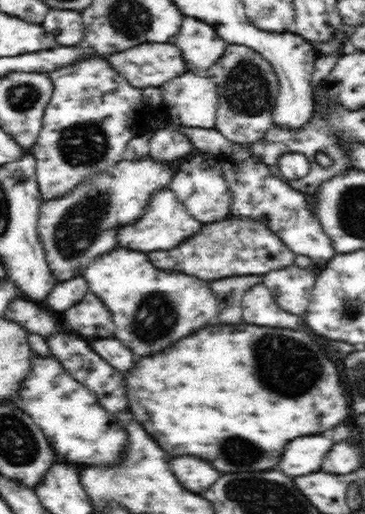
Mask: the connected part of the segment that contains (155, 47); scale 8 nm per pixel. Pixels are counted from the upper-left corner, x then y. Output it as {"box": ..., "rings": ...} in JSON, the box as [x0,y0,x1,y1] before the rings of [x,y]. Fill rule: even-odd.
{"box":[107,43,187,89],"rings":[[[141,43],[120,53],[109,54],[107,62],[138,89],[160,87],[187,69],[180,50],[172,43]]]}

